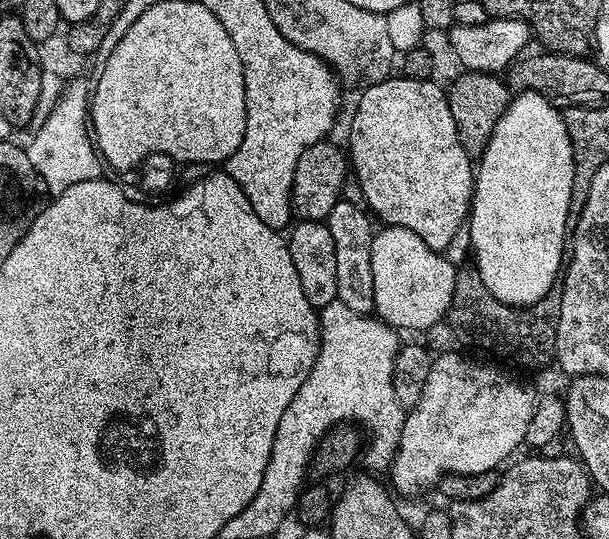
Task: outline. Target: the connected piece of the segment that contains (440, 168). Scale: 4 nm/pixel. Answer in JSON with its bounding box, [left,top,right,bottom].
[348,77,474,252]

